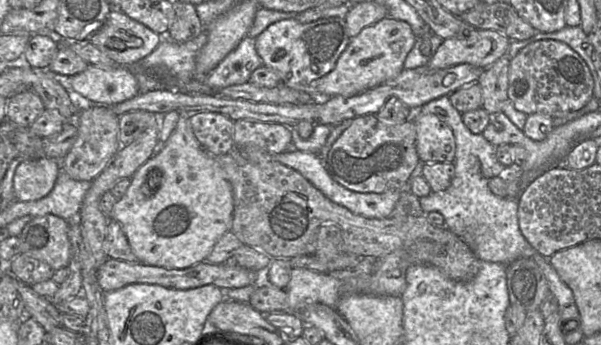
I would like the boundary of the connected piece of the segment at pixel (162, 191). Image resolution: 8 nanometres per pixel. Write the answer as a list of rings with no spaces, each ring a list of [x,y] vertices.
[[[180,112],[180,118],[174,132],[163,144],[163,148],[155,153],[146,163],[144,163],[132,176],[131,184],[126,194],[117,201],[113,210],[109,214],[109,219],[119,222],[127,236],[133,253],[143,264],[162,267],[166,269],[186,269],[200,262],[206,261],[212,249],[220,238],[231,231],[233,223],[234,199],[231,183],[227,180],[227,175],[219,166],[216,158],[207,152],[206,149],[196,139],[190,120],[190,113]]]

